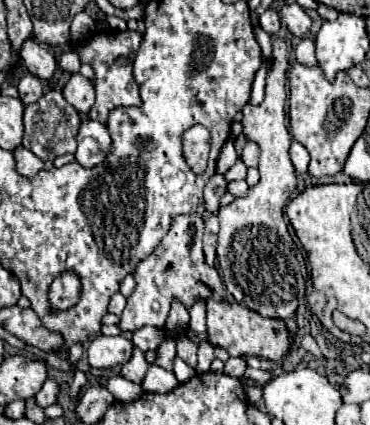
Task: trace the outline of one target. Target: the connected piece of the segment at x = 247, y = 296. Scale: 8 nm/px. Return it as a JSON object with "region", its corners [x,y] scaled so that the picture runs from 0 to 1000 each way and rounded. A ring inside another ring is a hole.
{"region":[[[738,87],[738,125],[727,144],[716,233],[700,247],[668,242],[657,252],[657,318],[668,332],[700,341],[700,431],[673,445],[662,468],[635,468],[624,482],[592,492],[592,576],[586,609],[614,685],[678,732],[711,746],[781,751],[792,746],[808,704],[824,699],[830,628],[808,586],[792,581],[765,511],[765,487],[797,445],[797,398],[781,374],[786,318],[770,289],[770,172],[781,111],[765,92]]]}

